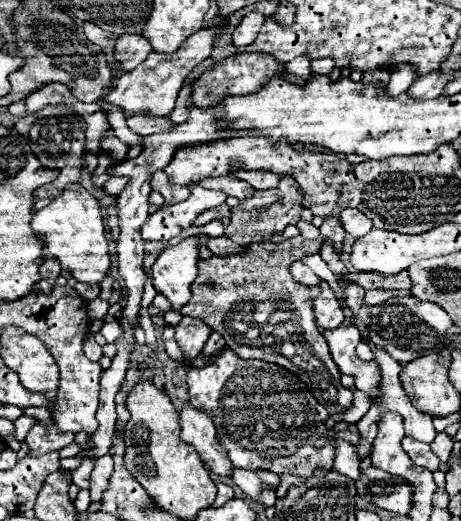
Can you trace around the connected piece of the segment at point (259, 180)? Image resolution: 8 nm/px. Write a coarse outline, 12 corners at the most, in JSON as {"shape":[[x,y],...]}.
{"shape":[[234,171],[236,177],[254,189],[270,189],[280,183],[280,175],[272,171],[246,173]]}

